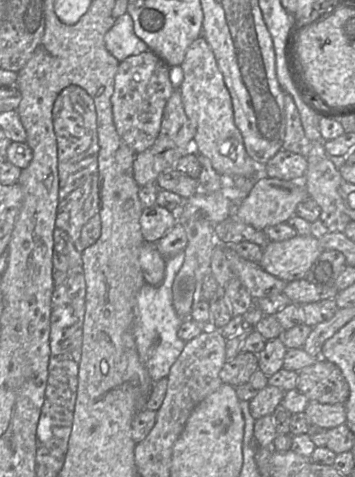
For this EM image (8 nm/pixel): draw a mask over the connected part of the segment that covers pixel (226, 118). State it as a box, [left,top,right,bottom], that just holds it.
[175,35,263,179]

